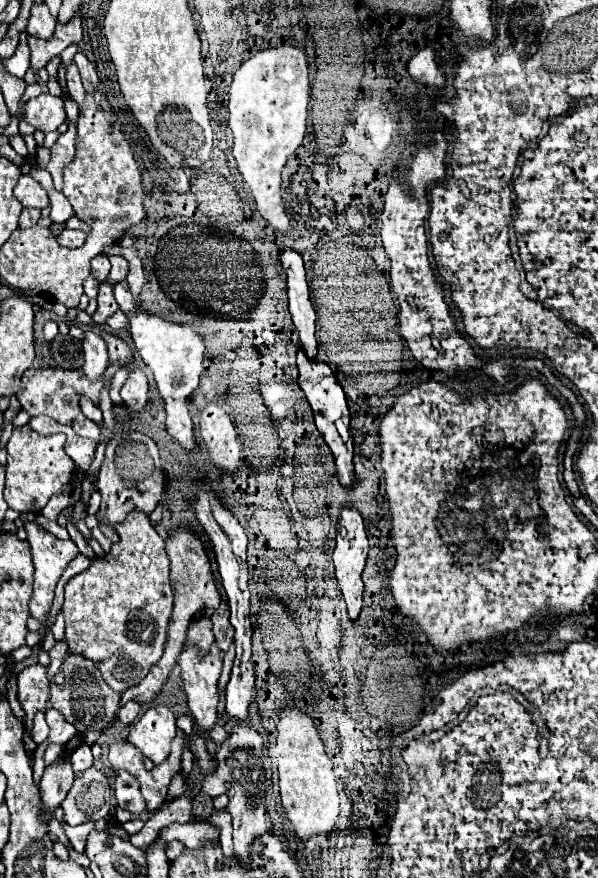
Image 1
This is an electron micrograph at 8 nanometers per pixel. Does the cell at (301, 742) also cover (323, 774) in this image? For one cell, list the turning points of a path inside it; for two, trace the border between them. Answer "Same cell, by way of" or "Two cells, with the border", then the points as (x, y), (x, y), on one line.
Same cell, by way of (305, 761)

